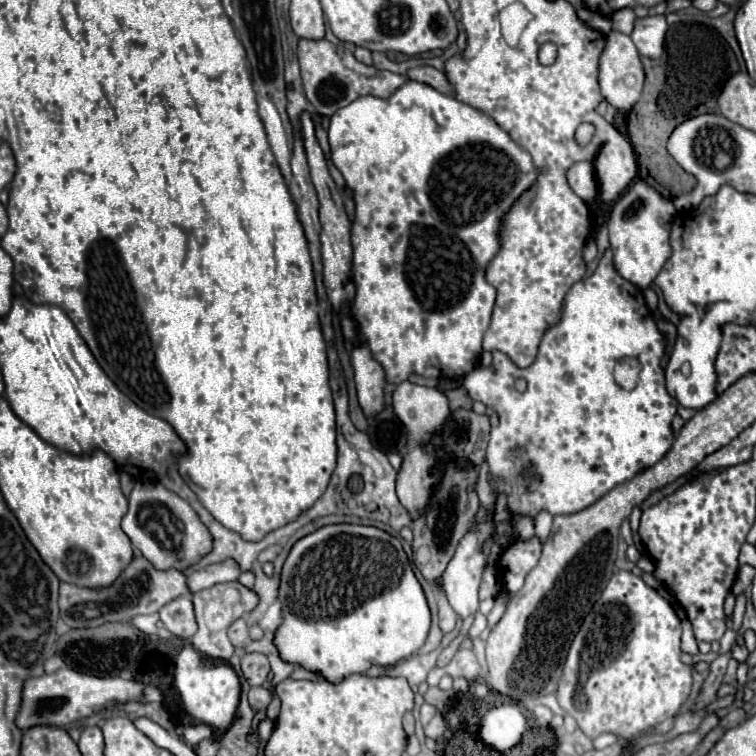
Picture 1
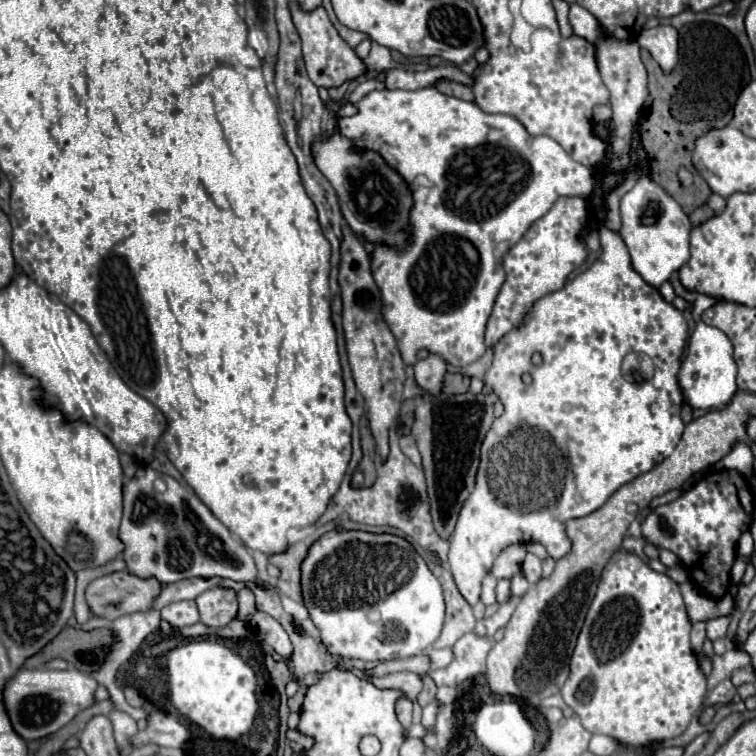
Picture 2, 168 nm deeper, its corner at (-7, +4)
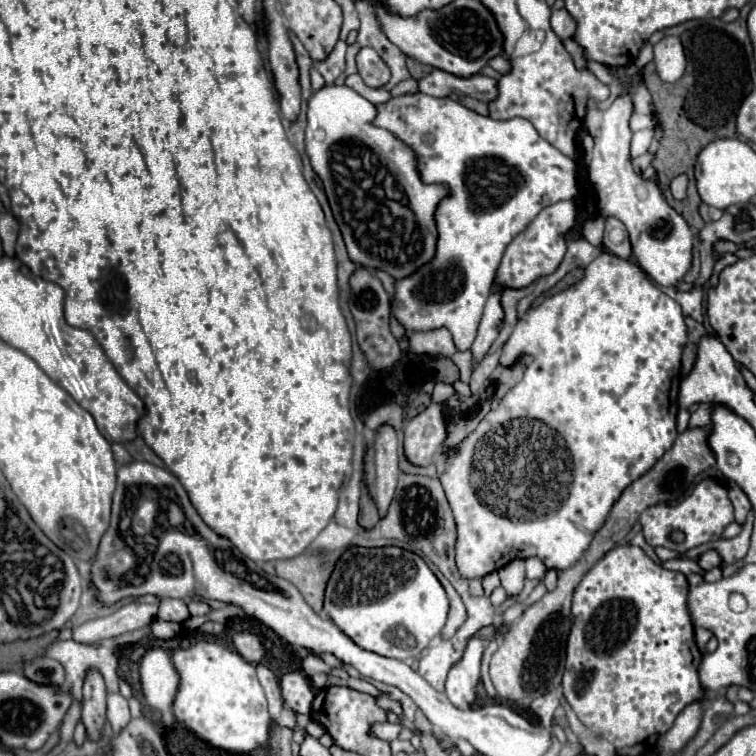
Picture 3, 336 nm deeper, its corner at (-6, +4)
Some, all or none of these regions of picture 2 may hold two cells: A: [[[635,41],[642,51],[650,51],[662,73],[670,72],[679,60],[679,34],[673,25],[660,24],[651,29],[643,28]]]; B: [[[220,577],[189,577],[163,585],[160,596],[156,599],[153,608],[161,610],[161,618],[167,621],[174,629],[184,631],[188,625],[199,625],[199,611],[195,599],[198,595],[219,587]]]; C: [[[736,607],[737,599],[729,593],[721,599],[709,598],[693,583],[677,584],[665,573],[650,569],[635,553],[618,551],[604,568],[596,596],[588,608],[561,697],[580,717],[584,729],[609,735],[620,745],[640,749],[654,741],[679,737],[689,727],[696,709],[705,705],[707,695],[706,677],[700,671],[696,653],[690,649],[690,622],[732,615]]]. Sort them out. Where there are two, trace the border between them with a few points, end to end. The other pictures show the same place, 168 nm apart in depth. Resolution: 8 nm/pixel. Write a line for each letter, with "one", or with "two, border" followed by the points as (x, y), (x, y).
A: one
B: two, border (194, 600), (175, 600), (166, 604), (161, 610)
C: two, border (679, 584), (678, 588), (685, 606), (685, 612), (690, 621)

